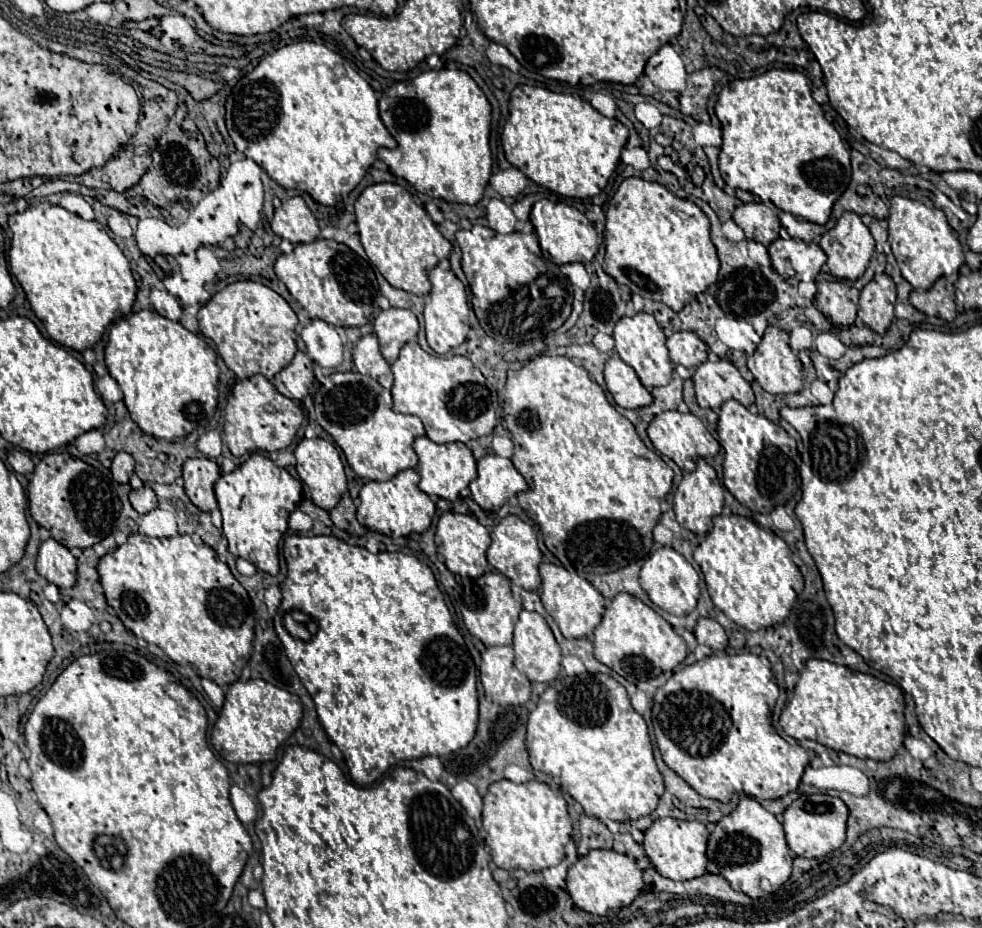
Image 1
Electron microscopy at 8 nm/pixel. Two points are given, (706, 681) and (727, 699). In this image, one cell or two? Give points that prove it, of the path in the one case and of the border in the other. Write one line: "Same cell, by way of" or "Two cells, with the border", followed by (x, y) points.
Same cell, by way of (718, 691)

